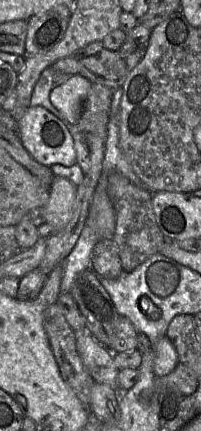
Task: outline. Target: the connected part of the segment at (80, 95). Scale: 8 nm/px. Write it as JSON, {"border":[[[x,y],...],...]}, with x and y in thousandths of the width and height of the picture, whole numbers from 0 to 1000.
{"border":[[[378,172],[299,200],[269,204],[249,218],[259,244],[294,255],[333,283],[383,290],[433,227],[453,190]]]}

